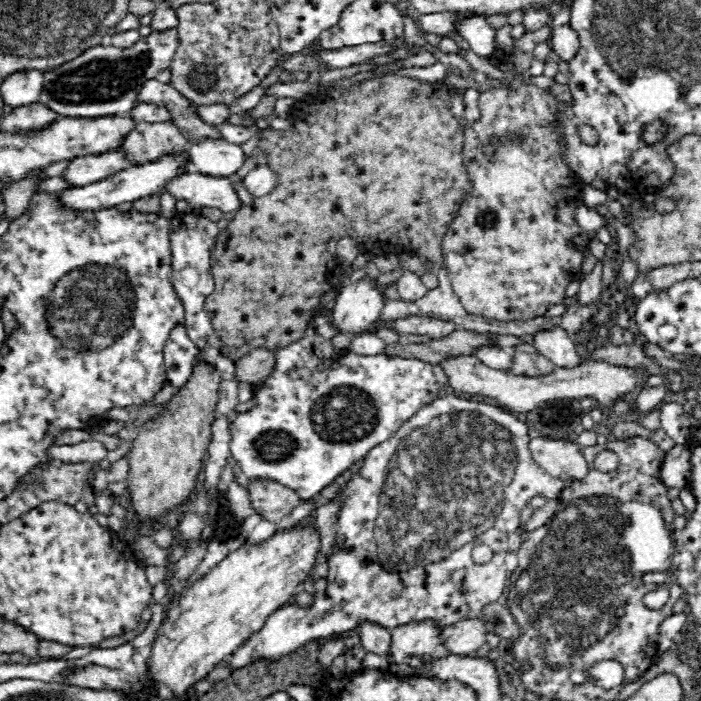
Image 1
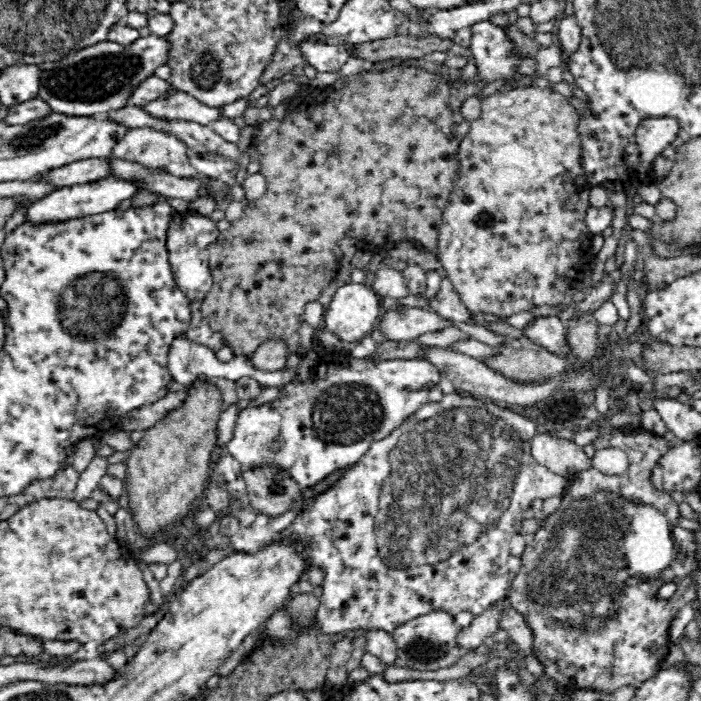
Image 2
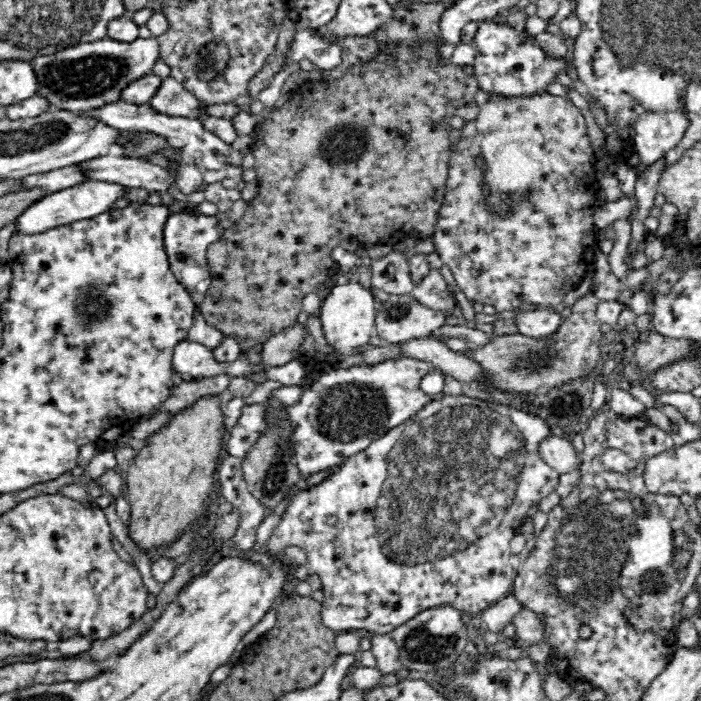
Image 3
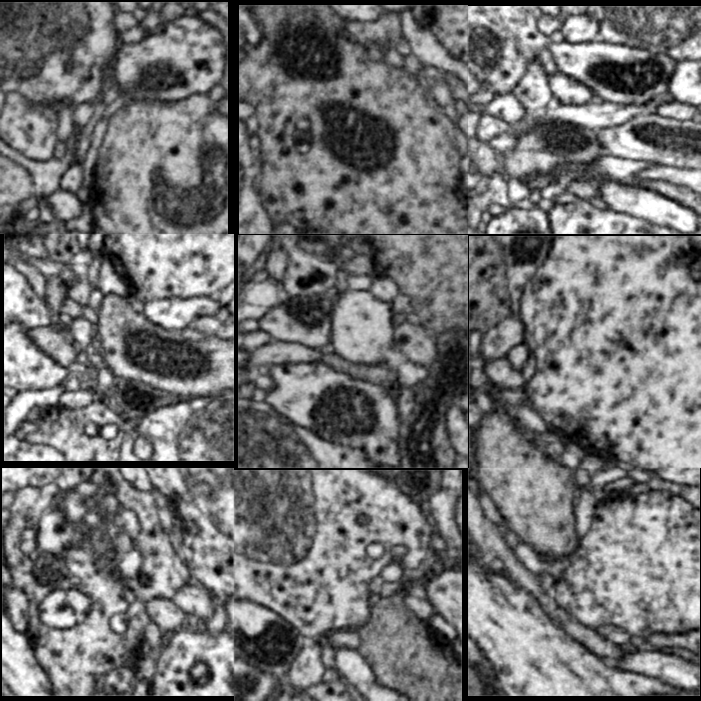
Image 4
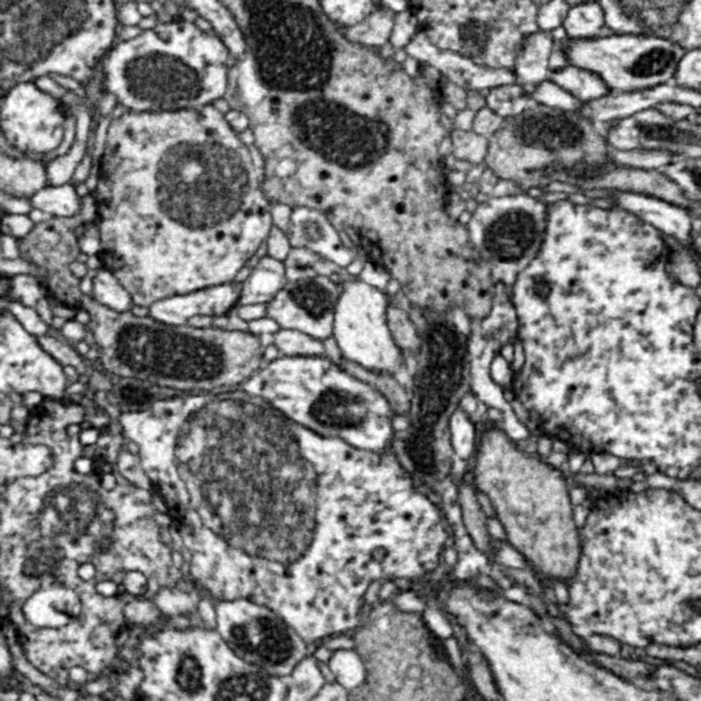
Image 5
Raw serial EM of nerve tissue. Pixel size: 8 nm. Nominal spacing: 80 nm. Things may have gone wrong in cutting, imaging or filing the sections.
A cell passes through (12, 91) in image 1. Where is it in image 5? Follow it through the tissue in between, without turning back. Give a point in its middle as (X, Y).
(699, 65)

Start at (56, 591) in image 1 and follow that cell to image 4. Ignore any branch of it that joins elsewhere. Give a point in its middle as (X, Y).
(652, 564)

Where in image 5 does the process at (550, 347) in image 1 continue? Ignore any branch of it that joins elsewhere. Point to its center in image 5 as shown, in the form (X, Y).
(215, 300)

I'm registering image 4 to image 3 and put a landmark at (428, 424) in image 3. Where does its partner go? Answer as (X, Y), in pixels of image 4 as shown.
(274, 426)

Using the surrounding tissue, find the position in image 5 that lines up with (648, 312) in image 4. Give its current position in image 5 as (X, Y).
(632, 313)

